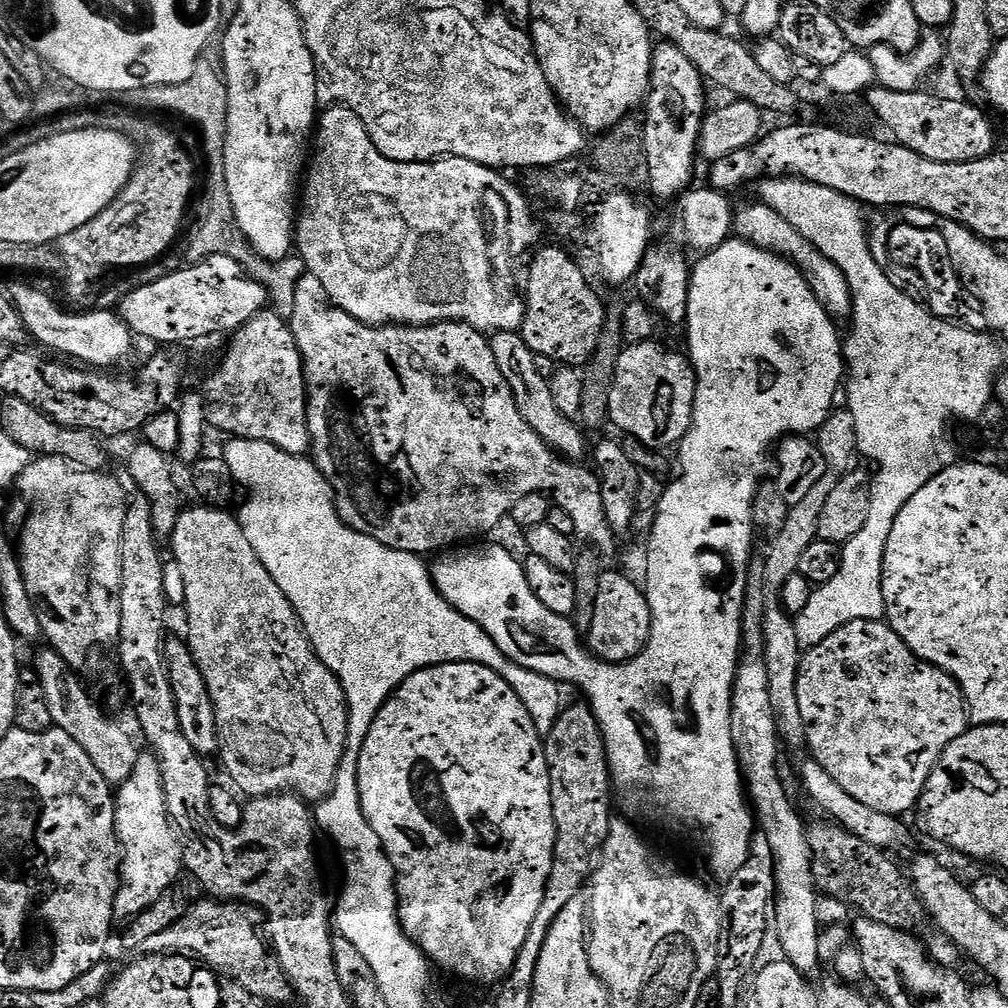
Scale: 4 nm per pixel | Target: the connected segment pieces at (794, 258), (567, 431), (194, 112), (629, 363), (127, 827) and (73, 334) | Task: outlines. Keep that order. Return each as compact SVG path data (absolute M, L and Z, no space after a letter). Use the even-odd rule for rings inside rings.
M763 202L755 203L748 204L741 212L739 209L735 213L735 235L746 241L747 244L753 244L762 250L773 252L775 256L783 256L784 259L791 260L793 264L799 266L806 273L817 298L823 302L824 307L833 317L851 317L852 291L842 274L842 270L832 260L827 260L794 226L790 226L790 222L786 222L786 218L782 218L782 214L778 214Z
M517 331L496 332L491 335L489 344L498 368L515 396L515 404L518 406L522 418L525 418L535 433L565 459L573 462L583 461L582 458L587 452L589 455L590 444L588 448L583 434L580 433L579 423L566 418L558 410L557 402L554 401L551 381L547 375L540 372L537 357L526 346L523 336Z
M205 62L197 63L194 74L190 74L190 78L186 78L186 82L130 90L129 92L123 93L122 100L125 100L125 102L132 107L129 109L132 110L144 110L140 108L157 108L160 112L173 112L174 115L181 116L184 120L189 120L189 122L200 131L200 140L204 143L204 156L208 159L208 185L204 188L204 197L202 197L201 200L199 197L199 199L195 201L194 215L191 217L190 227L187 229L187 232L189 231L188 252L192 255L191 259L199 262L208 260L212 256L234 258L234 262L238 262L238 266L242 266L242 270L246 270L246 274L250 278L254 278L264 288L268 289L268 298L275 312L282 317L291 318L294 314L294 290L296 289L296 283L300 281L300 277L305 275L306 272L304 261L299 258L289 258L287 260L277 260L275 262L264 260L255 250L246 247L246 241L242 234L242 230L234 218L234 202L230 202L230 186L226 186L226 158L224 157L224 151L226 150L228 86L224 82L223 75L221 75L217 69L215 72L210 65L204 63Z
M650 339L641 344L628 344L621 350L616 360L616 373L612 376L612 389L608 392L608 416L614 427L624 431L625 437L636 439L648 449L675 449L690 430L692 415L696 410L696 369L683 351L671 352L656 343L655 339Z
M137 755L130 778L115 789L114 795L116 837L120 843L120 884L116 888L112 914L117 921L124 922L154 906L154 902L177 883L176 879L185 871L185 866L180 837L166 810L160 763L155 756Z
M16 284L10 291L10 299L16 312L20 315L20 321L24 323L25 333L29 337L32 336L40 344L45 344L48 348L53 348L56 353L64 358L71 358L73 361L79 362L84 366L91 366L96 370L108 370L111 364L116 364L119 360L124 360L132 352L132 343L134 337L120 319L115 311L112 312L76 312L80 310L70 310L74 312L63 312L50 297L44 292L39 292L36 288L31 288L28 284Z

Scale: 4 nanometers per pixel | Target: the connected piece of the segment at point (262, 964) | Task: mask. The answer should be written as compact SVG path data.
M203 899L197 904L196 901L189 903L184 916L178 918L174 926L153 934L147 942L140 944L139 951L144 956L187 956L211 968L217 976L225 976L242 986L242 990L265 1005L293 1003L292 983L286 978L269 941L262 935L260 909L243 902Z

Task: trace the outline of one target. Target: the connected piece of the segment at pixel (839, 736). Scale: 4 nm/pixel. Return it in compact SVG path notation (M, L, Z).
M883 619L850 622L834 634L830 634L830 638L818 642L818 646L807 649L803 653L798 670L797 694L798 705L807 732L806 746L808 750L812 750L810 752L811 759L819 762L822 770L826 770L826 774L830 774L830 778L834 778L834 782L838 782L838 786L842 786L842 790L846 790L846 794L850 794L850 798L858 798L858 802L863 802L873 810L882 810L882 814L891 816L903 817L904 812L910 810L912 812L917 807L920 796L924 793L926 782L936 768L937 762L940 761L940 756L946 750L946 746L950 746L950 742L954 742L954 738L967 732L970 727L968 706L964 702L964 692L960 689L960 683L949 672L927 664L925 660L919 660L910 650L910 646L906 646L906 642L902 642L902 638L898 638L895 630Z

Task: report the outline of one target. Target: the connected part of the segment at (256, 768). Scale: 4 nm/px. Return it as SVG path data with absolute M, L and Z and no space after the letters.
M185 507L181 511L178 522L172 531L170 547L172 547L171 559L178 566L178 570L182 570L182 582L186 586L182 608L183 611L188 611L188 636L186 635L188 651L191 652L194 662L206 682L206 690L209 691L214 706L218 742L220 743L218 760L224 763L229 778L245 792L245 797L295 794L305 802L319 802L330 794L330 790L334 786L334 778L338 774L338 766L344 757L344 748L348 744L346 694L336 675L320 661L318 654L312 648L312 644L308 641L308 635L304 632L304 627L300 625L300 619L294 606L290 606L286 594L282 594L282 590L278 590L278 582L274 582L274 578L270 578L270 574L266 570L266 566L262 566L258 554L254 554L254 546L250 546L249 540L246 539L239 519L233 513L231 516L224 508L199 507Z

